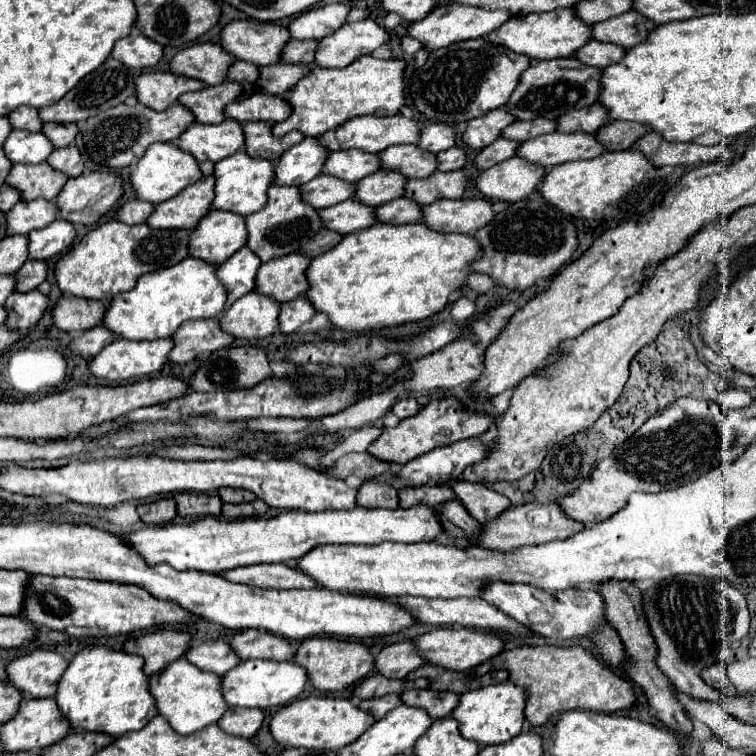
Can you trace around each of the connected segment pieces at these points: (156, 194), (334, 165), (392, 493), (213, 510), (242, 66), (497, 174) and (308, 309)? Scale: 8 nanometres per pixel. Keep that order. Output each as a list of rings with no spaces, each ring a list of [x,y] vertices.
[[[169,141],[169,143],[153,143],[147,149],[145,157],[139,159],[139,163],[133,167],[131,183],[133,183],[133,189],[137,193],[137,199],[151,201],[151,203],[157,205],[161,201],[167,201],[167,199],[175,197],[179,191],[197,183],[201,177],[203,177],[203,173],[199,169],[197,159]]]
[[[347,149],[347,151],[333,151],[333,155],[327,157],[323,173],[335,175],[339,179],[355,177],[355,179],[347,179],[347,181],[357,183],[363,177],[367,177],[379,169],[381,169],[381,161],[379,161],[377,153],[365,153],[361,149]]]
[[[365,481],[359,491],[357,491],[357,505],[361,507],[385,507],[385,509],[397,509],[399,499],[397,499],[397,489],[389,483],[381,481]]]
[[[175,493],[177,513],[181,517],[219,517],[223,501],[213,493]]]
[[[235,61],[229,69],[229,79],[231,81],[249,81],[249,83],[257,83],[259,79],[259,67],[253,65],[253,63],[247,63],[247,61]]]
[[[511,157],[495,167],[483,171],[477,179],[477,189],[487,199],[517,201],[531,195],[543,181],[547,169],[535,163],[525,163],[525,159]]]
[[[297,297],[289,303],[281,305],[281,315],[279,315],[279,329],[281,333],[293,333],[297,331],[303,323],[311,321],[313,317],[313,305],[305,297]]]

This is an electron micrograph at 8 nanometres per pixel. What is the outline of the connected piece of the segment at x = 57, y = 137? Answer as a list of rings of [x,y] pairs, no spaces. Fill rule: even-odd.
[[[45,123],[43,133],[53,141],[55,147],[67,147],[75,141],[79,129],[75,123]]]

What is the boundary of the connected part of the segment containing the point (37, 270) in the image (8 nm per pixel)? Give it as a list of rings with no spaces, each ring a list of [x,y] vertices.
[[[27,261],[15,277],[17,291],[33,291],[47,279],[47,261]]]

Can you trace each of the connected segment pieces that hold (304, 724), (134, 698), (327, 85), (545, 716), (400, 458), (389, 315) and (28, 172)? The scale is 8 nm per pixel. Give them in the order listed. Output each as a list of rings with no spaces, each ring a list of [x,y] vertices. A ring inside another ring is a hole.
[[[307,697],[297,699],[291,705],[277,711],[271,721],[271,733],[275,741],[285,747],[305,747],[305,749],[333,749],[339,751],[341,747],[359,739],[359,735],[375,723],[373,715],[355,707],[349,699],[341,697]]]
[[[105,645],[99,647],[87,647],[79,651],[71,665],[67,667],[65,675],[59,681],[59,689],[55,695],[55,701],[63,715],[71,721],[75,731],[99,731],[113,737],[121,737],[129,731],[143,729],[155,715],[157,715],[157,703],[153,703],[153,695],[149,695],[149,677],[143,671],[143,659],[139,655],[131,655],[125,651],[115,651]]]
[[[371,55],[359,57],[345,69],[315,67],[291,89],[287,101],[291,103],[293,113],[289,119],[273,125],[273,135],[283,137],[295,129],[303,135],[319,137],[359,115],[395,115],[405,105],[403,71],[403,59],[377,59]]]
[[[523,645],[523,647],[515,647],[515,649],[499,653],[491,661],[475,667],[471,673],[483,675],[491,669],[507,669],[511,673],[511,681],[529,691],[525,717],[533,727],[545,725],[553,715],[565,713],[571,709],[613,713],[613,711],[629,709],[635,703],[633,685],[629,681],[625,681],[619,673],[615,673],[613,669],[603,665],[591,651],[583,649],[581,645],[573,645],[573,647]]]
[[[439,399],[439,401],[431,401],[427,407],[423,407],[417,415],[399,421],[397,427],[393,429],[383,429],[383,433],[379,435],[379,439],[375,439],[369,447],[367,453],[373,455],[375,459],[387,461],[387,463],[395,463],[395,465],[405,465],[409,461],[413,461],[415,457],[437,449],[437,447],[445,447],[469,437],[477,437],[481,433],[485,433],[489,429],[489,425],[495,419],[489,415],[481,415],[481,413],[471,413],[465,411],[461,403],[457,403],[457,399]]]
[[[377,223],[369,229],[345,235],[335,249],[311,261],[307,269],[307,297],[317,311],[327,313],[331,323],[347,333],[379,331],[385,327],[397,327],[411,321],[423,321],[447,307],[449,295],[465,285],[467,277],[473,273],[471,263],[481,259],[481,255],[483,247],[481,243],[477,243],[473,235],[441,233],[427,227],[425,223]]]
[[[39,163],[39,165],[13,165],[7,183],[17,187],[23,195],[25,201],[31,199],[55,199],[59,195],[59,191],[63,189],[63,183],[69,181],[69,175],[53,169],[47,163]]]

